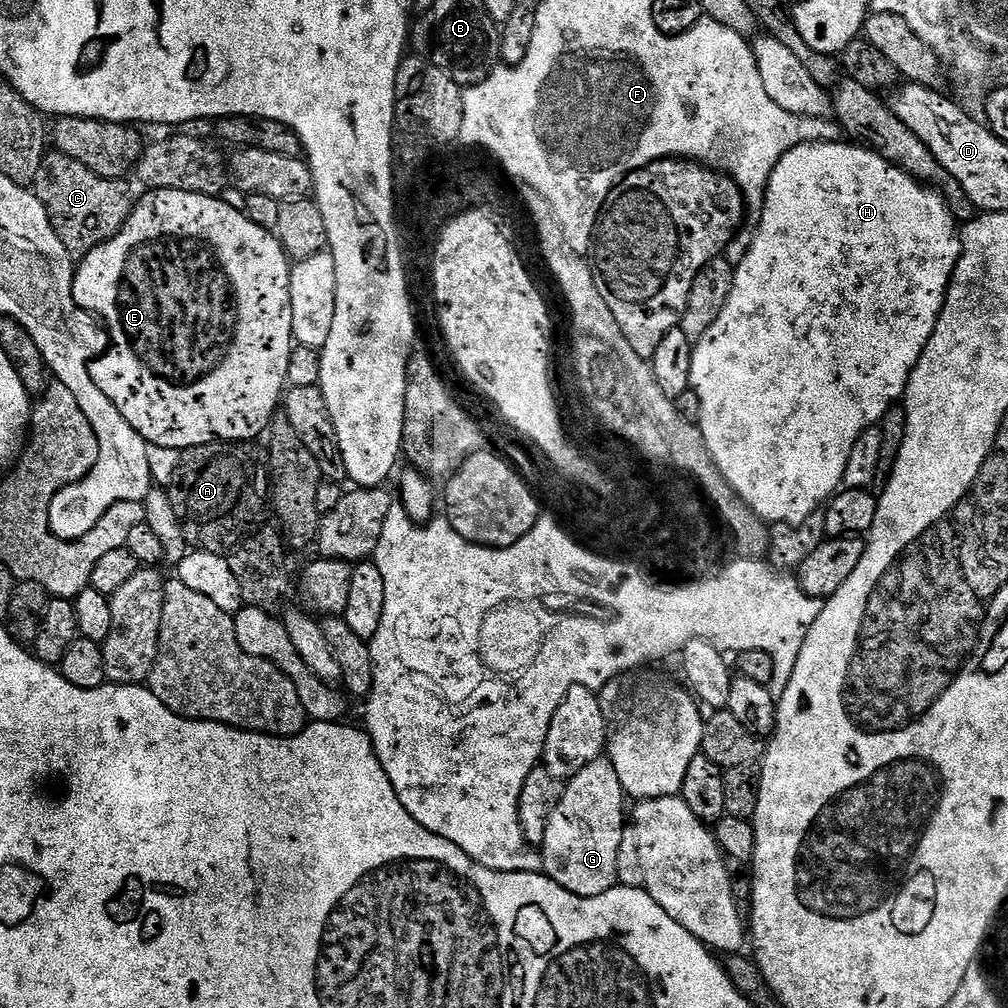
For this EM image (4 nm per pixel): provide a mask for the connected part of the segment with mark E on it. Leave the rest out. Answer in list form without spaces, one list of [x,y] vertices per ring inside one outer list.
[[[148,190],[143,193],[145,196],[139,197],[138,203],[133,207],[130,218],[125,222],[124,229],[114,238],[110,238],[105,244],[100,244],[94,250],[87,252],[79,261],[78,267],[75,269],[76,277],[74,278],[74,298],[76,299],[77,309],[97,309],[102,310],[103,316],[107,319],[109,327],[108,333],[110,339],[114,342],[111,348],[108,361],[102,365],[88,367],[90,374],[94,378],[94,386],[98,386],[98,390],[102,390],[102,394],[106,394],[106,398],[110,398],[110,402],[114,402],[114,406],[118,406],[118,410],[122,414],[122,418],[126,418],[126,422],[130,422],[130,426],[134,426],[134,430],[138,430],[138,434],[143,440],[149,444],[157,444],[158,446],[166,446],[167,448],[197,448],[203,444],[214,444],[217,442],[252,442],[257,438],[259,432],[262,434],[269,431],[269,424],[273,416],[278,412],[282,404],[282,397],[286,392],[288,384],[288,371],[290,370],[290,354],[294,347],[292,338],[292,307],[290,306],[290,278],[292,277],[292,264],[290,257],[281,246],[279,240],[271,231],[263,229],[253,222],[250,217],[245,215],[243,211],[234,206],[230,206],[223,198],[215,196],[203,196],[202,194],[194,194],[186,190]]]

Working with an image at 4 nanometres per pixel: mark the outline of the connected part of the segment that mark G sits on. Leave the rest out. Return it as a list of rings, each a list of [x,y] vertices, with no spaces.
[[[601,758],[590,762],[590,766],[578,770],[578,774],[564,784],[562,798],[558,802],[554,814],[550,814],[546,838],[542,845],[543,875],[558,882],[558,886],[570,890],[570,894],[586,898],[606,894],[606,890],[617,887],[618,850],[622,846],[622,840],[626,837],[624,803],[626,803],[624,787],[622,782],[618,782],[618,770],[614,770],[611,760]]]

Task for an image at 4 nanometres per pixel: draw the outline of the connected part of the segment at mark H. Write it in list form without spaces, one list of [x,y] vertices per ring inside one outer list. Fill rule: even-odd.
[[[841,142],[838,144],[797,143],[796,147],[789,150],[778,162],[775,170],[772,171],[772,178],[768,183],[767,190],[764,191],[764,207],[760,209],[758,219],[760,219],[760,225],[757,226],[756,233],[752,236],[752,245],[749,246],[748,253],[741,258],[740,264],[738,260],[738,263],[735,265],[736,277],[734,278],[734,286],[730,290],[730,298],[726,302],[726,306],[722,306],[722,314],[718,314],[718,322],[714,322],[714,326],[710,326],[710,330],[706,330],[704,337],[695,341],[692,350],[690,388],[691,391],[698,394],[700,402],[700,419],[698,421],[700,433],[706,442],[708,452],[714,458],[716,471],[724,475],[728,485],[744,499],[746,506],[755,516],[760,517],[761,520],[772,526],[777,524],[797,526],[806,522],[815,511],[823,509],[828,501],[837,492],[841,491],[844,475],[850,462],[850,454],[854,450],[854,446],[864,437],[868,429],[877,427],[884,417],[903,401],[904,392],[908,389],[908,383],[910,382],[910,374],[914,370],[914,366],[918,366],[918,358],[922,358],[922,350],[926,350],[926,342],[930,342],[930,338],[934,334],[940,311],[944,305],[944,299],[948,293],[948,287],[952,281],[952,275],[956,269],[956,263],[960,260],[960,233],[958,231],[958,221],[953,216],[952,209],[948,207],[948,201],[944,199],[939,191],[921,184],[909,172],[904,172],[898,166],[894,166],[889,160],[882,159],[871,148],[857,146],[852,142]]]

